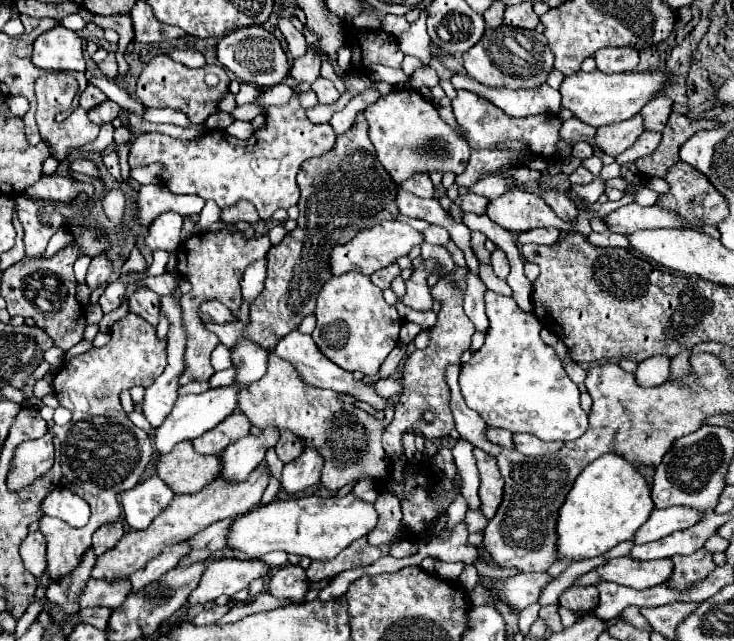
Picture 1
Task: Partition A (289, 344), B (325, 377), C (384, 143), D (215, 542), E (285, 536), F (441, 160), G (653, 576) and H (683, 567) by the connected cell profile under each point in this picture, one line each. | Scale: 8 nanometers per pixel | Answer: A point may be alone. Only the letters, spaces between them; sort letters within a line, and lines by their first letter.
A B
C F
D
E
G
H

